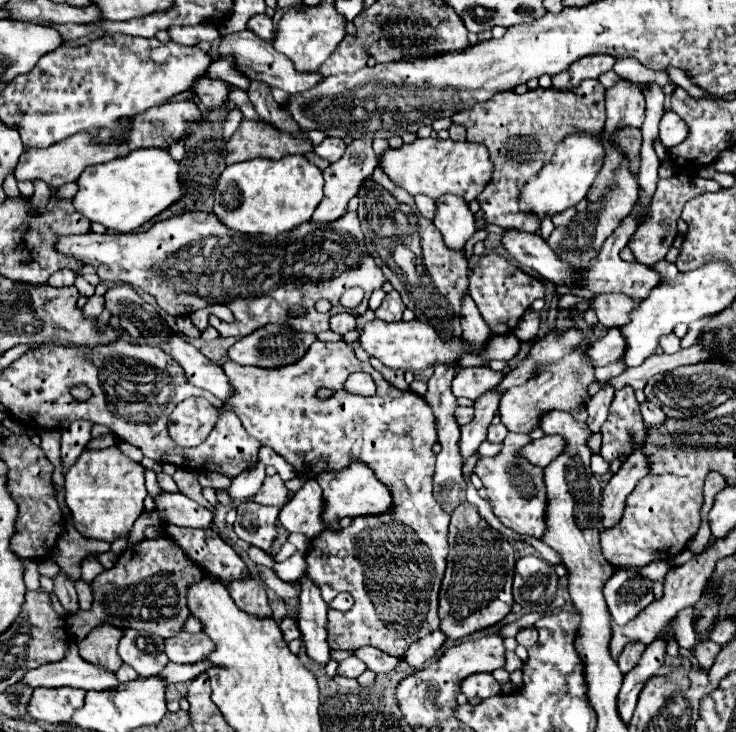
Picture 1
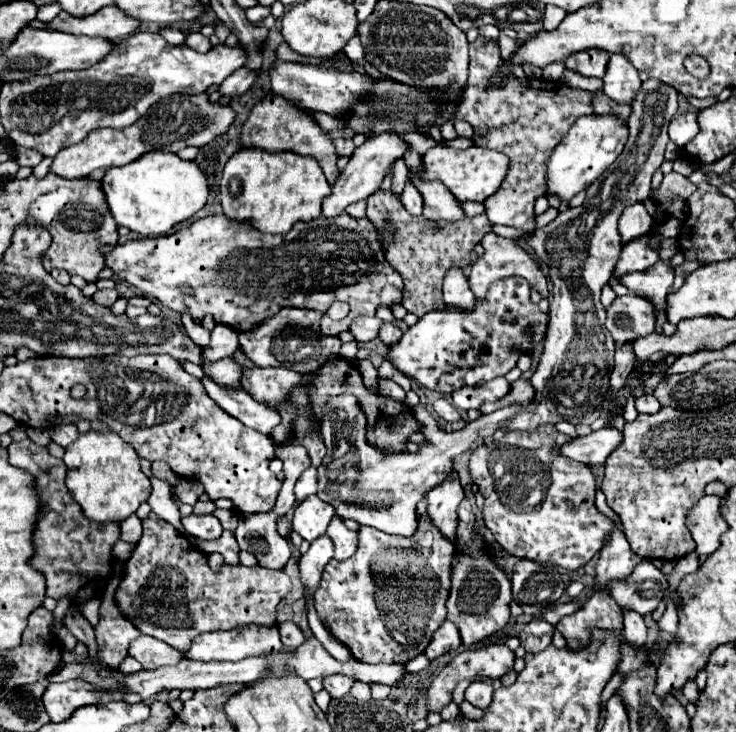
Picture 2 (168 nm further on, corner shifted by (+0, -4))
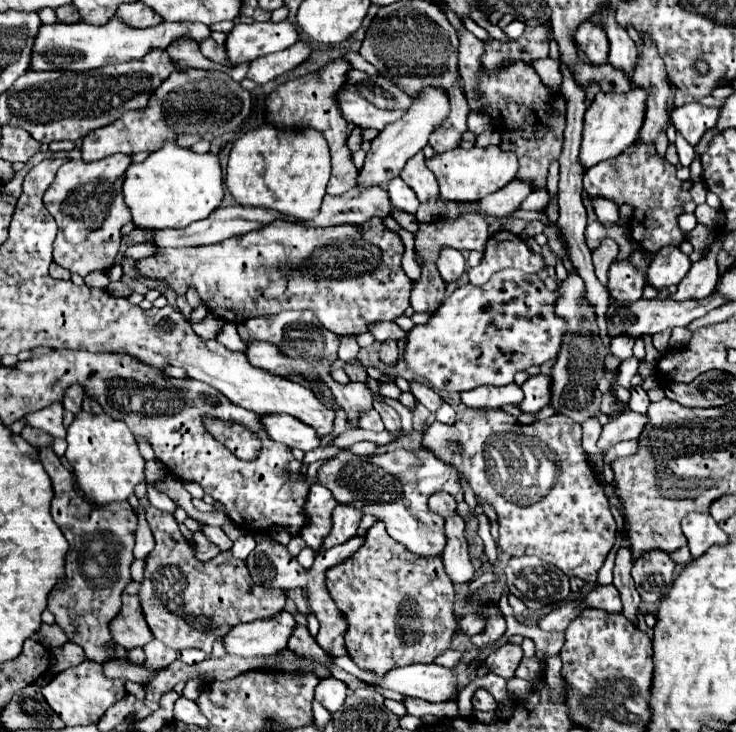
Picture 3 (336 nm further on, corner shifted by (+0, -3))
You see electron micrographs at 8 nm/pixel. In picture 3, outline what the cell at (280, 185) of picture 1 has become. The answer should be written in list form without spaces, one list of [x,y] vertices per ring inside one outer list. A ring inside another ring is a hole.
[[[261,125],[235,141],[225,171],[225,185],[235,203],[243,207],[275,209],[287,217],[307,221],[319,213],[329,173],[329,147],[319,131],[283,133]]]

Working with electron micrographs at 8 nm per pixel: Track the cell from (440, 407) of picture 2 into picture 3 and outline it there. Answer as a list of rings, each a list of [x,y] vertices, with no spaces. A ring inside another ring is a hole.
[[[411,381],[411,393],[415,395],[415,399],[419,401],[419,403],[423,403],[429,411],[437,411],[439,407],[441,407],[441,403],[443,403],[443,399],[431,389],[431,387],[427,387],[427,385],[421,385],[421,383],[417,383],[417,381]]]

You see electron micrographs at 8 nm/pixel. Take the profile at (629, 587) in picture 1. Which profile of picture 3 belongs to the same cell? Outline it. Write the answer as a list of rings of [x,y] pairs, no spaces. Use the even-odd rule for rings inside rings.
[[[649,551],[633,563],[633,581],[645,603],[659,603],[673,585],[675,563],[665,551]]]

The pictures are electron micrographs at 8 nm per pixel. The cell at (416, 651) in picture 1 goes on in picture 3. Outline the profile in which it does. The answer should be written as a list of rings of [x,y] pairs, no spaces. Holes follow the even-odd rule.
[[[471,611],[469,615],[465,615],[465,617],[459,619],[459,629],[467,637],[473,637],[475,633],[483,631],[483,627],[485,627],[485,619],[477,611]]]

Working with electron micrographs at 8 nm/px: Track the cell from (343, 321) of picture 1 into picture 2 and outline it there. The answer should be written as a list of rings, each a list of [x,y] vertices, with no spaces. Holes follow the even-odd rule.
[[[359,316],[359,320],[355,320],[355,324],[351,324],[351,332],[357,338],[357,342],[369,342],[369,340],[375,340],[379,336],[381,324],[383,322],[379,318]]]

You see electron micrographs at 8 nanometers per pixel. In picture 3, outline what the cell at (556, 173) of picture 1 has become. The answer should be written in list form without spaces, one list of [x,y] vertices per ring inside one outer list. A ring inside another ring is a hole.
[[[631,89],[629,93],[597,93],[589,109],[585,111],[585,129],[579,151],[579,163],[589,169],[605,159],[615,159],[637,139],[639,127],[643,125],[647,93],[641,89]]]

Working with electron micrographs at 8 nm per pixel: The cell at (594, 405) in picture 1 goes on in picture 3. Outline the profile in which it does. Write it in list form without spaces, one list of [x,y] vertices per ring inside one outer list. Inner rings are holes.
[[[615,337],[611,341],[611,353],[619,361],[625,361],[625,359],[633,357],[633,339],[631,337]]]

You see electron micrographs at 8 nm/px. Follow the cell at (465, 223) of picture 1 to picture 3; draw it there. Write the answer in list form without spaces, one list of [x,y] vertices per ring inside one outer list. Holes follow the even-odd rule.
[[[419,151],[401,171],[401,179],[415,191],[421,203],[427,203],[429,199],[439,197],[439,181],[435,175],[425,167],[425,157]]]

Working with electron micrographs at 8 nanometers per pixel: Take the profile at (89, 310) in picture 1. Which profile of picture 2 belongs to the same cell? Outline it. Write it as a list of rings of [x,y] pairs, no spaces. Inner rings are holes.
[[[111,288],[111,290],[97,290],[93,300],[99,300],[103,306],[113,306],[113,302],[119,298],[119,290]]]

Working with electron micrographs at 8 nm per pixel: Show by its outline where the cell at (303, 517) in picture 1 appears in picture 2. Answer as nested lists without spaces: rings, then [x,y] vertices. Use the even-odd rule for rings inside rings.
[[[307,496],[293,514],[293,530],[307,542],[313,542],[317,536],[325,534],[331,518],[335,516],[335,510],[331,504],[323,502],[321,498]]]

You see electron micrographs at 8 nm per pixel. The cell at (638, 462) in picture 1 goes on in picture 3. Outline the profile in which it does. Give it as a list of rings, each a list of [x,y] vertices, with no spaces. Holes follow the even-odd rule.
[[[595,585],[587,595],[581,597],[583,603],[587,603],[589,607],[597,607],[597,609],[605,609],[605,611],[613,611],[619,613],[621,611],[621,599],[619,599],[619,591],[615,589],[615,585]]]

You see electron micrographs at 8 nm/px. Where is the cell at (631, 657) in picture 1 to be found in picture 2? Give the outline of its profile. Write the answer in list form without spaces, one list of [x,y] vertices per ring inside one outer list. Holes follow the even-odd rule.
[[[623,610],[623,618],[625,618],[627,640],[635,646],[643,646],[647,640],[647,626],[643,622],[643,616],[633,612],[633,610]]]

